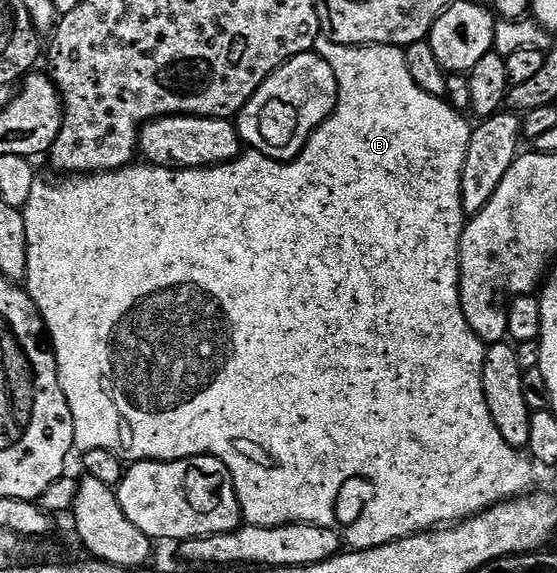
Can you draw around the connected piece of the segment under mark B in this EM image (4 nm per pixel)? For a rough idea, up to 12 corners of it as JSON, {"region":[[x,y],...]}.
{"region":[[318,39],[290,162],[34,181],[75,451],[367,550],[533,487],[471,123]]}

